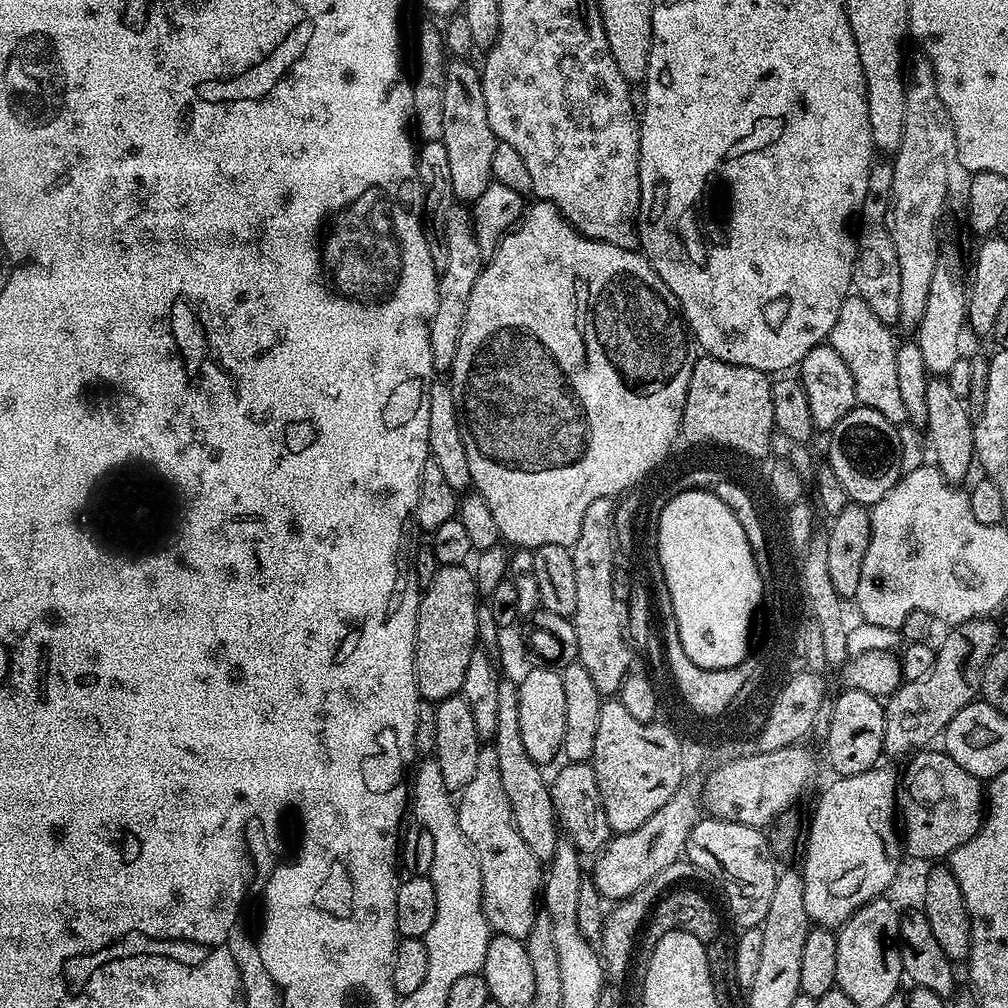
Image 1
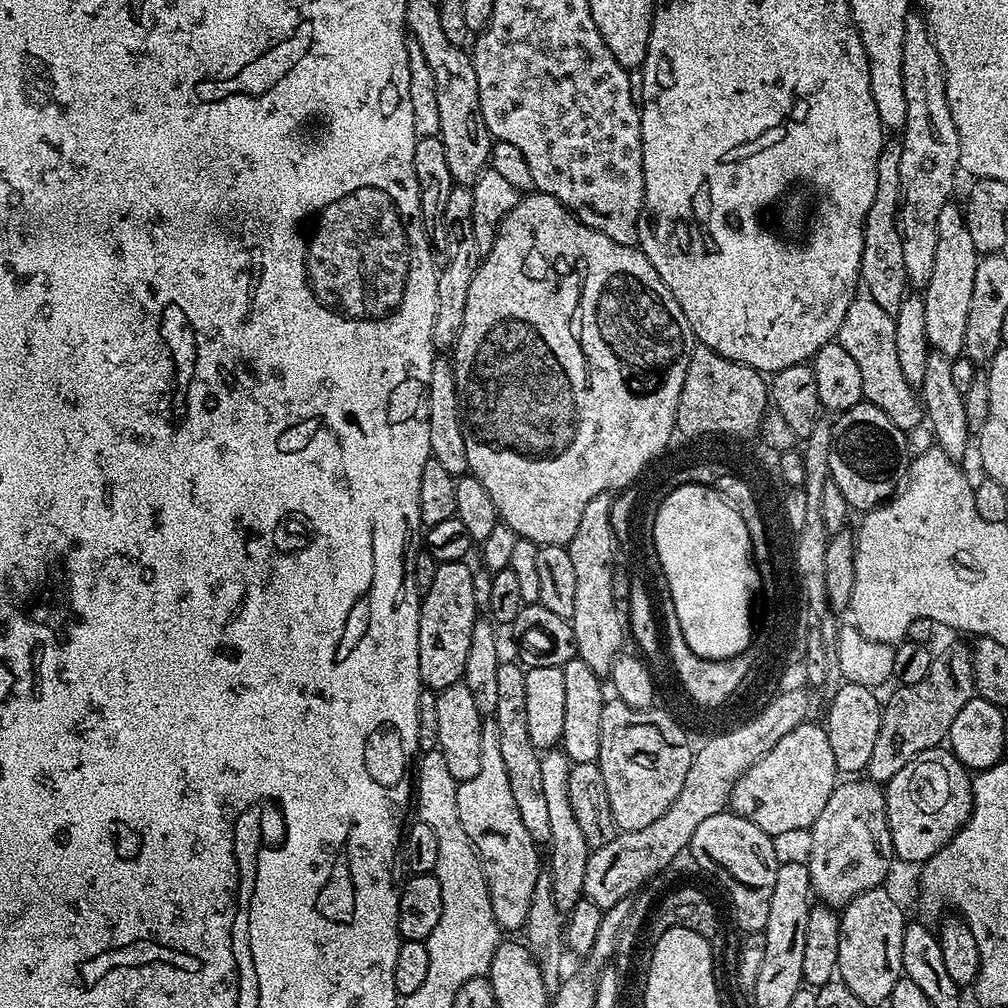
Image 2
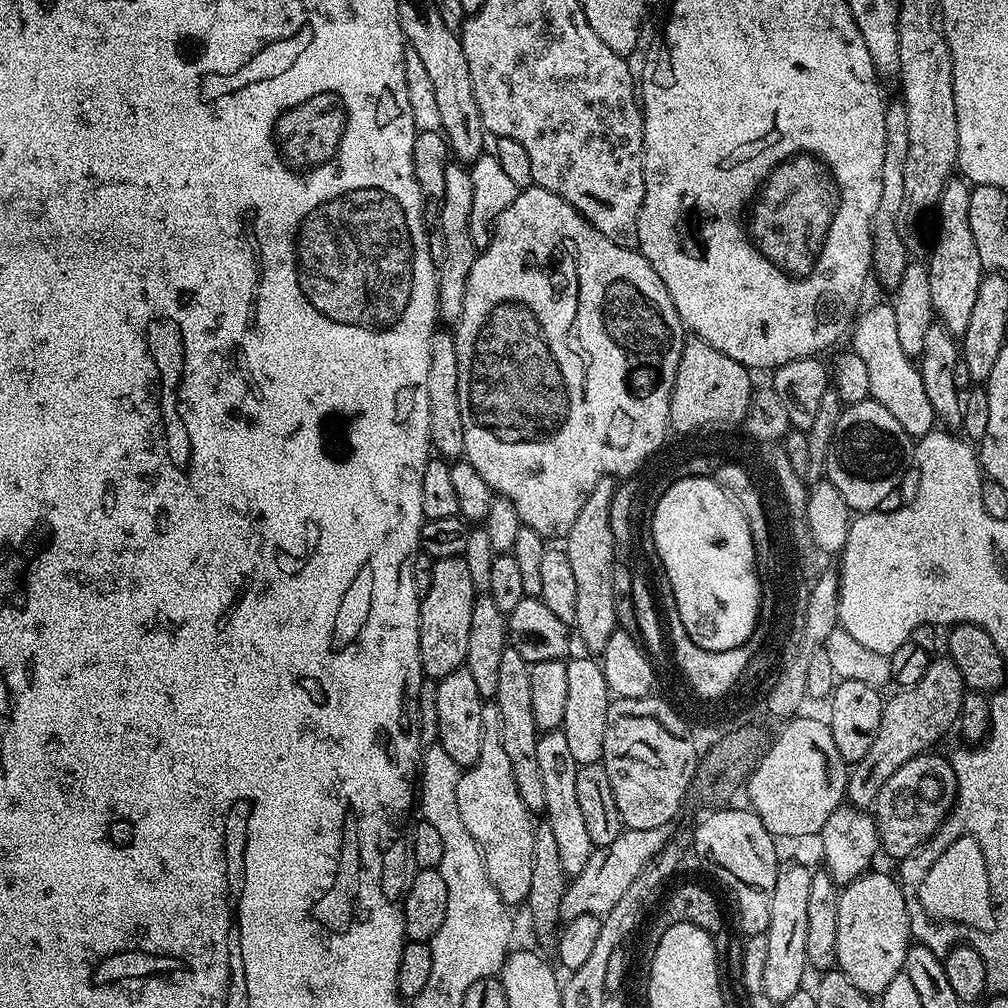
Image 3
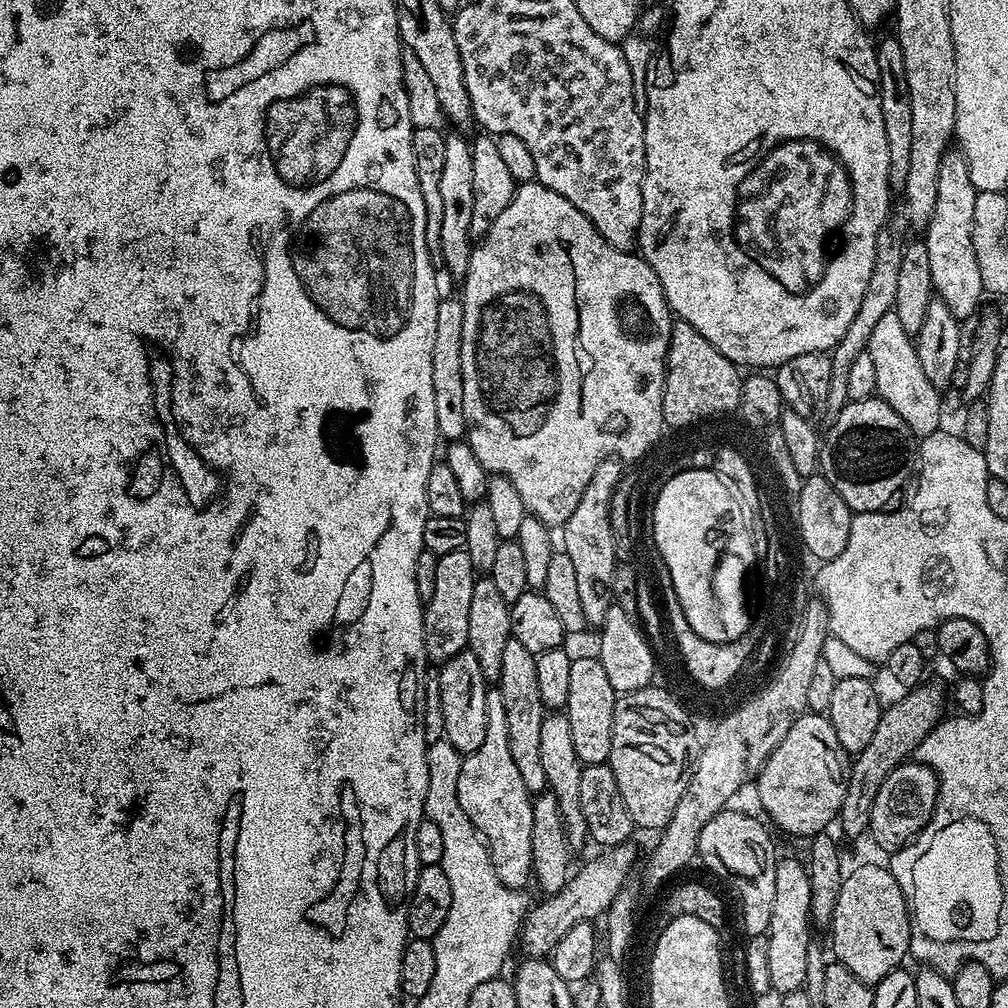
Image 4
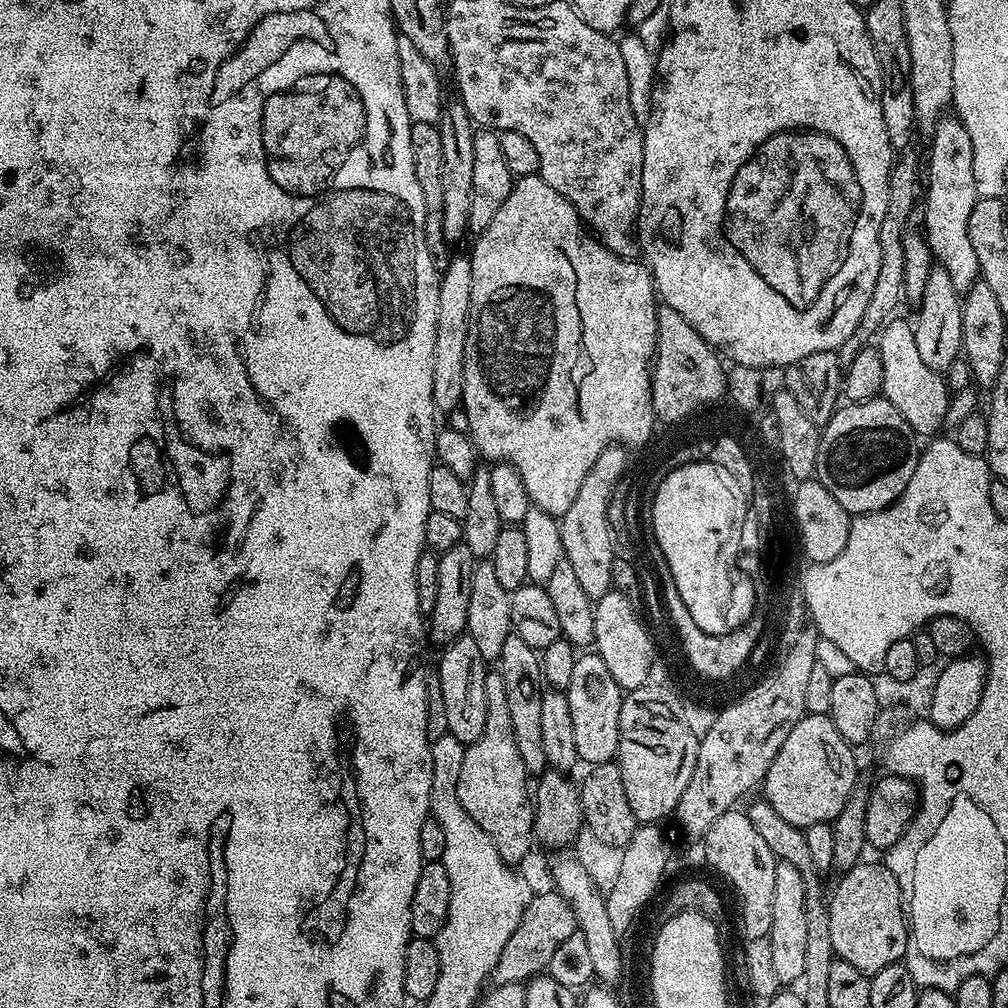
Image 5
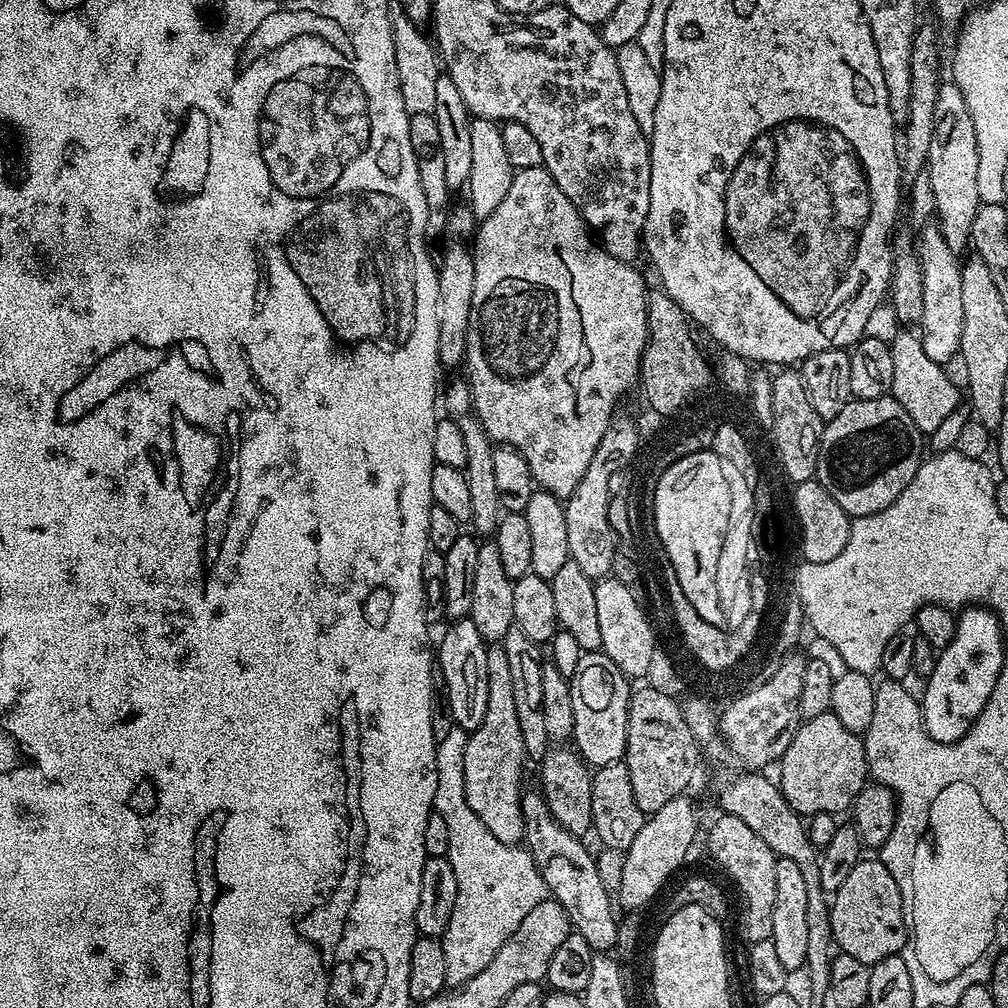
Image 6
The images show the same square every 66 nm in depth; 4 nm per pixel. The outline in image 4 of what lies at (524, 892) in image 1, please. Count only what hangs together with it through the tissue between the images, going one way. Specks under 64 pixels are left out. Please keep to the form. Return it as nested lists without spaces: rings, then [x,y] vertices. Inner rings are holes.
[[[492,686],[487,689],[485,710],[486,732],[482,746],[465,755],[462,759],[462,770],[458,770],[458,806],[462,806],[470,822],[484,837],[484,843],[488,845],[488,853],[494,866],[494,874],[498,874],[504,887],[524,890],[533,879],[530,850],[530,829],[534,827],[533,797],[526,790],[526,782],[522,782],[522,774],[514,762],[514,757],[510,755],[510,734],[506,730],[506,706],[502,702],[499,687]]]

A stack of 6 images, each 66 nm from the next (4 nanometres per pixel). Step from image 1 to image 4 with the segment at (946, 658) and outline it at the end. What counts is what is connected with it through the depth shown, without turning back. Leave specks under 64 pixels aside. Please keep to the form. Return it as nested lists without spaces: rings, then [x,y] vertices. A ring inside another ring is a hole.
[[[921,683],[919,686],[913,687],[897,704],[892,704],[883,709],[878,722],[878,730],[874,730],[874,738],[870,738],[870,746],[866,746],[866,750],[862,750],[851,761],[850,771],[848,774],[848,785],[846,786],[846,798],[842,798],[842,806],[840,807],[840,815],[838,817],[838,825],[848,836],[864,836],[868,831],[868,823],[870,822],[870,810],[874,806],[874,798],[878,798],[878,790],[882,786],[882,782],[898,767],[899,764],[905,763],[915,753],[916,748],[935,730],[936,725],[945,719],[944,712],[944,696],[946,700],[946,692],[943,692],[936,684]]]

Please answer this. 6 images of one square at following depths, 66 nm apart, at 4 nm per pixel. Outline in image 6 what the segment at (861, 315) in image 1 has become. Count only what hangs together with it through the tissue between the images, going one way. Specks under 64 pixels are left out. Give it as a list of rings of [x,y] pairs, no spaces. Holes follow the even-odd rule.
[[[900,331],[904,332],[890,340],[894,356],[894,382],[890,395],[899,402],[902,410],[906,410],[906,414],[910,414],[914,426],[918,426],[921,434],[930,434],[938,430],[938,425],[944,419],[954,414],[956,407],[962,403],[962,392],[947,380],[943,364],[930,362],[915,331]]]

